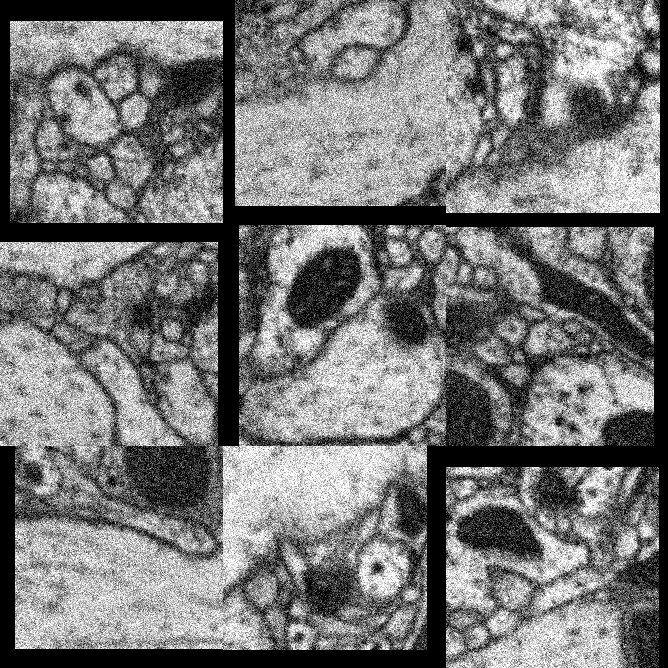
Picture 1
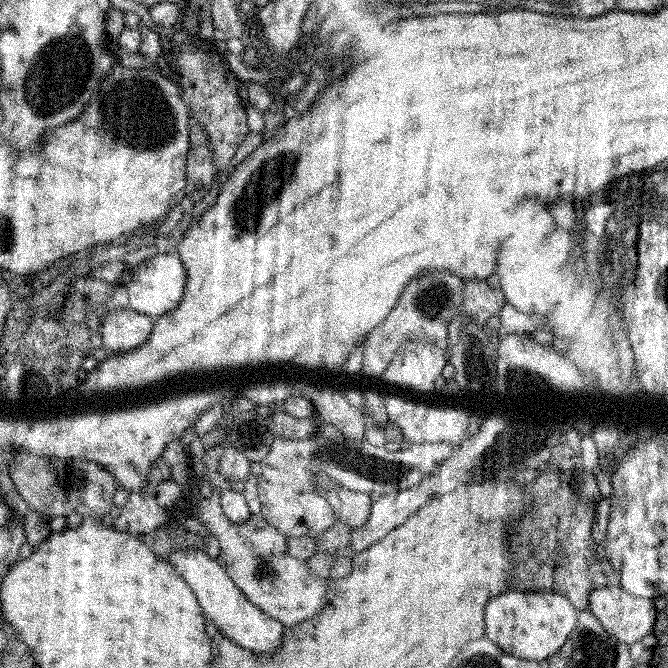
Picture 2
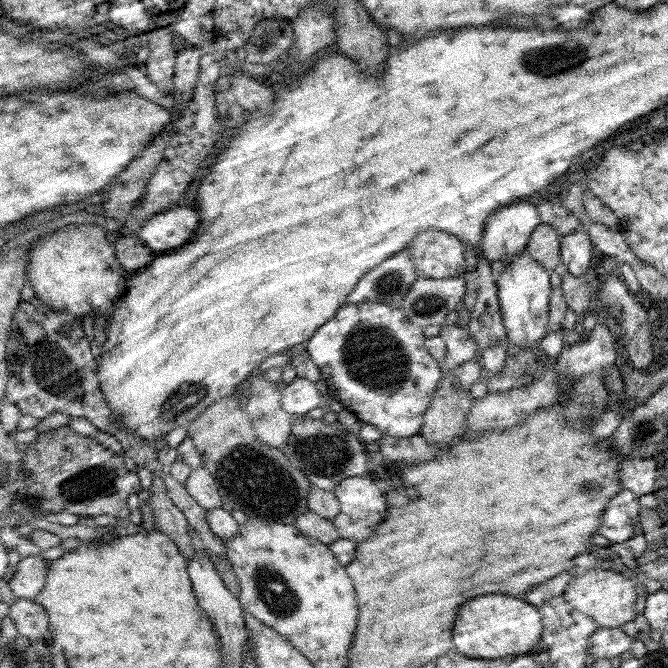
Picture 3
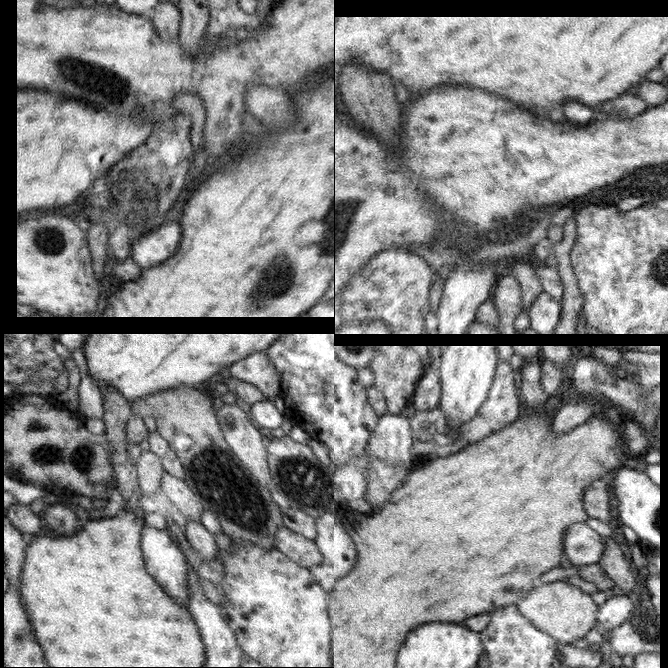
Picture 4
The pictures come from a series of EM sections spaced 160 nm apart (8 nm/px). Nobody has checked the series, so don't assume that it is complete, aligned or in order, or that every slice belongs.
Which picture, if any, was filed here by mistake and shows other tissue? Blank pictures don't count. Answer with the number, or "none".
none

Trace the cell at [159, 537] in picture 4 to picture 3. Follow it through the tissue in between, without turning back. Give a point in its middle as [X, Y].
[227, 612]

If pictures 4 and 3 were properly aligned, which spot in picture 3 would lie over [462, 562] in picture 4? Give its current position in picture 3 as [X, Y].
[518, 535]

